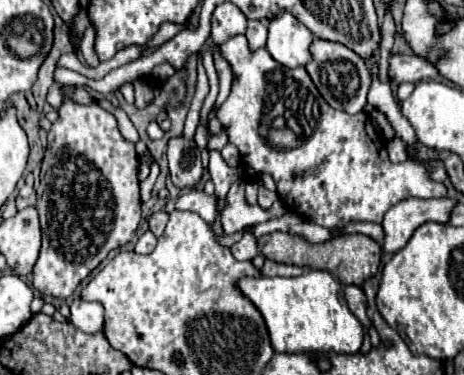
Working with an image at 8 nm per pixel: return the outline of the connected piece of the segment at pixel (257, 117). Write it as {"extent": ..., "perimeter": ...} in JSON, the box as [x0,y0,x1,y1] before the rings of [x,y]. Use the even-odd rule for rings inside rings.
{"extent":[218,34,446,228],"perimeter":[[[244,34],[228,38],[220,46],[220,54],[232,66],[238,78],[232,82],[232,92],[228,100],[218,108],[218,120],[228,128],[230,142],[240,150],[242,162],[256,172],[270,172],[278,196],[282,198],[288,212],[298,214],[308,222],[316,222],[324,228],[338,228],[348,222],[376,222],[380,224],[384,214],[398,202],[406,198],[442,198],[446,188],[434,182],[420,162],[406,160],[392,164],[386,154],[386,144],[382,136],[374,130],[368,114],[348,114],[328,106],[328,102],[318,94],[306,68],[284,68],[270,58],[266,48],[250,54],[248,40]]]}

